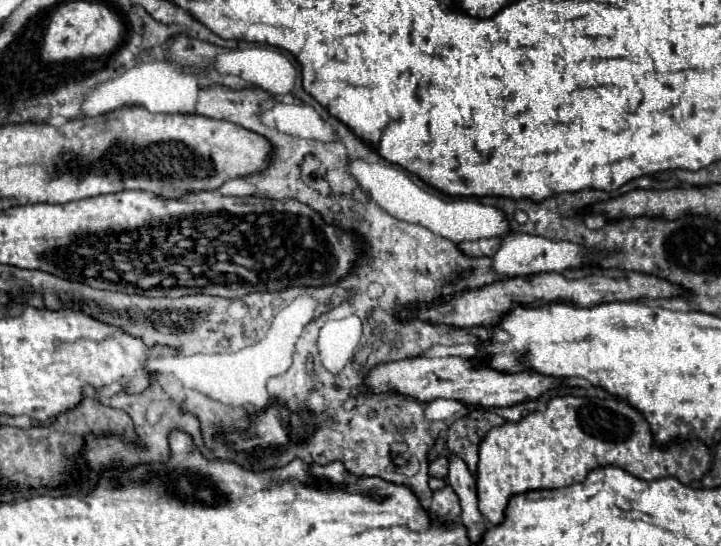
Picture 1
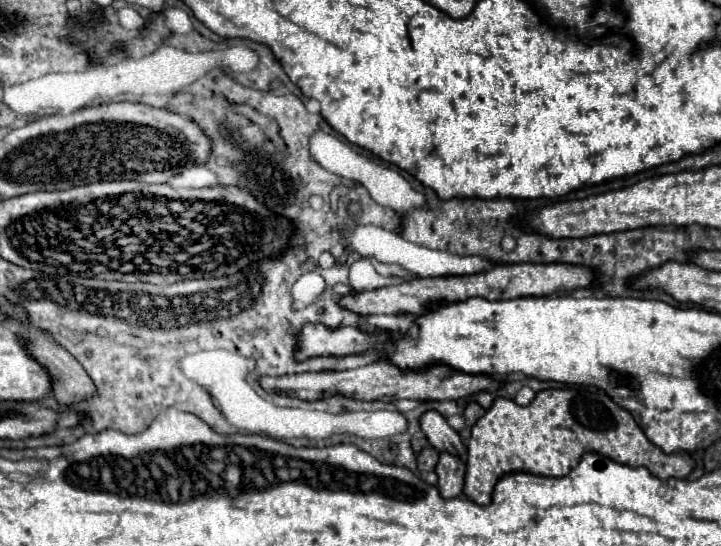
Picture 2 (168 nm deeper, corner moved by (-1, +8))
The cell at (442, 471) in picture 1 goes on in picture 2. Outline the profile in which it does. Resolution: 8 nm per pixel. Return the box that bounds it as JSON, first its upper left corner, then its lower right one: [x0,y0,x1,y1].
[417,446,439,472]

